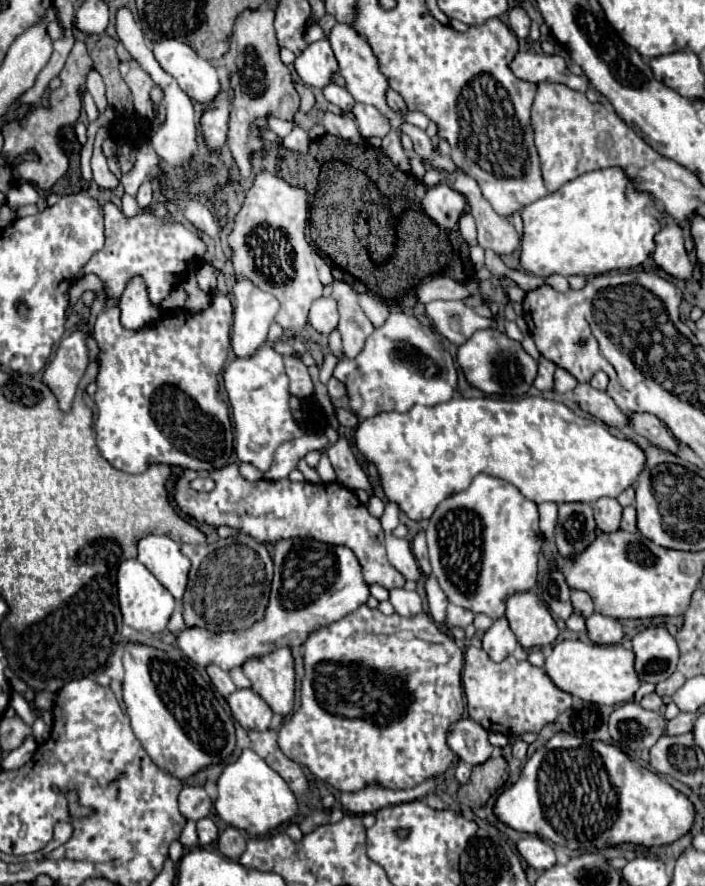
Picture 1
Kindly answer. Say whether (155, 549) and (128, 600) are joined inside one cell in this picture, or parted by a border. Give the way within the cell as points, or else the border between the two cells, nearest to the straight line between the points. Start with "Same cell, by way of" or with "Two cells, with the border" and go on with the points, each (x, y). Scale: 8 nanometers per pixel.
Two cells, with the border (137, 558), (137, 561), (147, 567), (159, 580), (159, 583), (169, 590), (169, 593), (173, 595), (178, 604)

